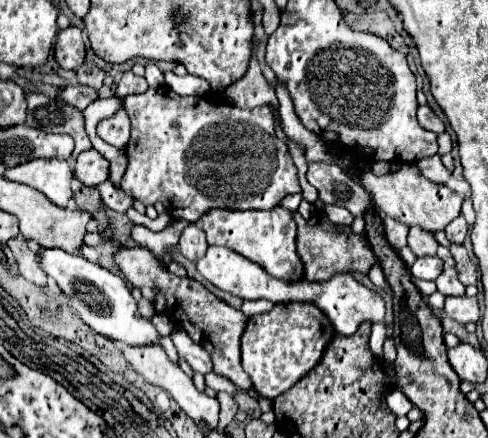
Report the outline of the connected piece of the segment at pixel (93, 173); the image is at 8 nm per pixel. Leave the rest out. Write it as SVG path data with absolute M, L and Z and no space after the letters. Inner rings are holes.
M85 150L75 158L74 177L87 188L95 188L105 182L109 174L109 162L97 150Z

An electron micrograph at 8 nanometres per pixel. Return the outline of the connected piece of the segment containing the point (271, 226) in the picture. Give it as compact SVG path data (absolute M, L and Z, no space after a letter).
M275 206L271 210L247 210L247 212L235 212L235 210L211 210L201 220L199 226L207 234L207 242L213 246L225 246L251 262L259 264L263 270L267 270L271 276L277 278L303 278L303 264L295 252L295 220L293 212Z

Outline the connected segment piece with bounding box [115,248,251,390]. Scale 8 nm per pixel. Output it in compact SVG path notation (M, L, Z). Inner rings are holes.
M121 248L115 254L115 262L123 270L125 278L135 288L139 288L141 294L145 298L149 298L151 302L153 302L153 294L157 290L163 292L165 298L167 298L165 314L171 316L177 326L185 328L187 334L197 344L203 344L203 346L211 344L211 358L213 358L213 366L215 366L217 374L227 376L241 390L249 390L251 388L251 380L241 368L241 348L239 348L239 344L241 344L243 328L247 324L247 318L245 318L245 314L241 310L235 310L229 304L221 302L201 282L197 282L193 278L179 278L179 276L171 274L165 266L161 266L157 262L157 258L149 250L143 250L143 248Z

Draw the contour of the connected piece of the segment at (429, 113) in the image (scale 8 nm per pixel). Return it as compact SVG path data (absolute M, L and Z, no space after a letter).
M419 106L419 110L417 110L417 122L419 122L421 128L431 130L435 134L445 132L445 124L435 116L435 112L429 106Z

